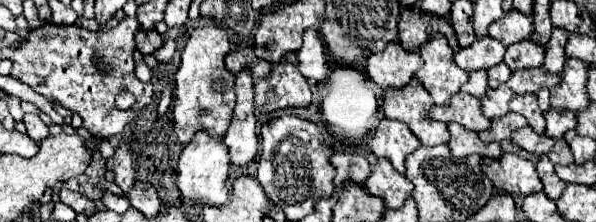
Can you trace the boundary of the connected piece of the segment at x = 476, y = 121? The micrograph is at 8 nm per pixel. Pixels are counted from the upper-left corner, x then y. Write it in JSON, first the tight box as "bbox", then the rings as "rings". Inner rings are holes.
{"bbox":[429,92,491,132],"rings":[[[457,92],[449,106],[433,106],[429,116],[441,122],[459,122],[475,132],[487,130],[491,126],[491,120],[485,118],[481,112],[479,100],[465,92]]]}

